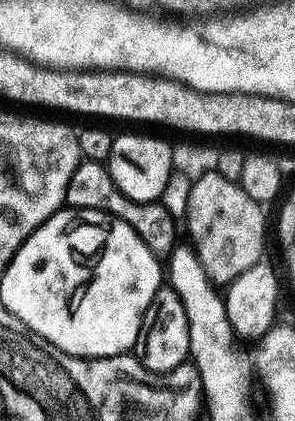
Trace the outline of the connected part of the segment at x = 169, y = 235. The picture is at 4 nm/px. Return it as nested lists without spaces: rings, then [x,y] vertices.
[[[80,160],[77,171],[73,171],[73,179],[69,179],[66,204],[73,209],[96,209],[112,213],[117,219],[129,223],[129,227],[137,231],[141,243],[145,243],[145,247],[149,247],[149,251],[153,251],[160,259],[166,258],[177,244],[175,238],[177,219],[174,215],[170,214],[159,201],[129,199],[129,195],[125,195],[117,187],[117,183],[113,183],[106,164],[102,161]]]

